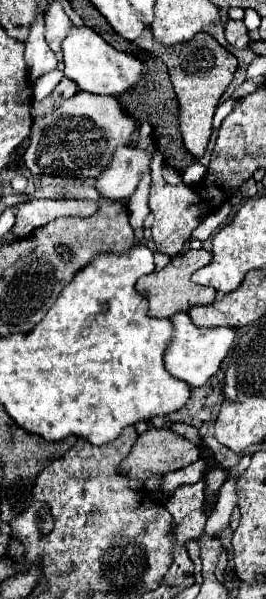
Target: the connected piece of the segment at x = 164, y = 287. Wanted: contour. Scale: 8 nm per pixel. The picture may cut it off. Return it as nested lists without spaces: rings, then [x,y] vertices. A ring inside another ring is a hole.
[[[205,249],[199,251],[187,251],[179,257],[173,257],[171,263],[167,267],[163,267],[161,271],[153,271],[149,275],[143,275],[135,289],[137,293],[141,293],[143,297],[147,297],[149,301],[149,317],[171,317],[179,311],[189,311],[195,305],[209,305],[215,301],[215,289],[211,287],[203,287],[191,281],[191,275],[205,267],[211,261],[211,253],[207,253]]]

